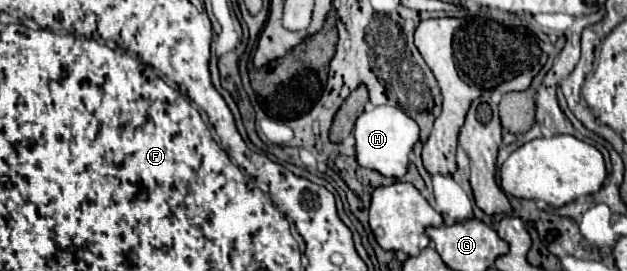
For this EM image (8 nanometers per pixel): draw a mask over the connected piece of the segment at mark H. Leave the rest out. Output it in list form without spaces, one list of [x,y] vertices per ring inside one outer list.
[[[367,106],[355,122],[355,150],[357,162],[363,168],[375,170],[383,176],[401,178],[409,166],[409,154],[419,140],[419,126],[401,108],[395,106]]]

